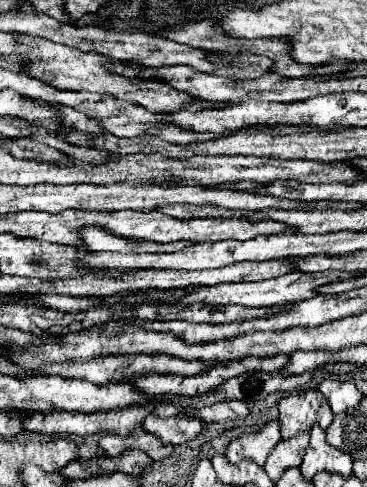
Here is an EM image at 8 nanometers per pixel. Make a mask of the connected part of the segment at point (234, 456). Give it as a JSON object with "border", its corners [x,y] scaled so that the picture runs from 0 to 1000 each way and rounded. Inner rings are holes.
{"border":[[[736,867],[708,887],[676,891],[676,895],[659,895],[659,899],[627,908],[627,916],[616,924],[616,940],[627,945],[627,953],[643,953],[654,945],[687,945],[703,957],[719,957],[736,924],[747,924],[747,916],[763,903],[768,903],[768,895],[763,895],[757,867]]]}

